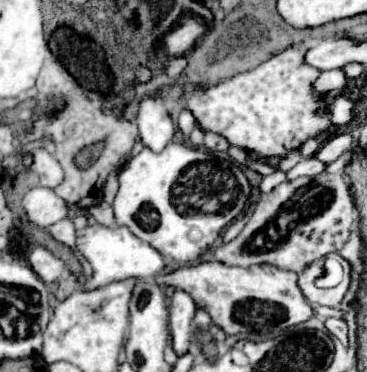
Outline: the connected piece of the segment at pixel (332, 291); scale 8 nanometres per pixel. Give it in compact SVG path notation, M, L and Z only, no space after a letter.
M329 253L299 275L299 287L307 301L337 307L351 283L351 263L339 253Z

